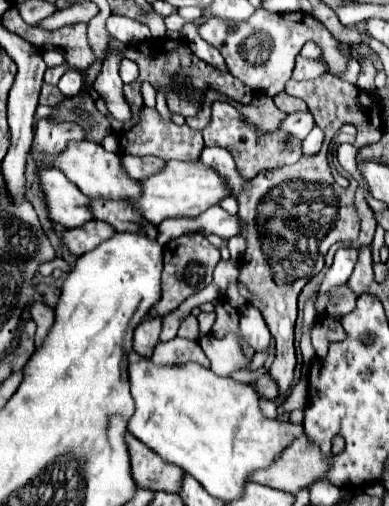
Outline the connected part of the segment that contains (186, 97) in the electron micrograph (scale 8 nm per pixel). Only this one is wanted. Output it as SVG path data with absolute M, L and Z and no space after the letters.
M108 34L105 57L112 50L116 50L118 54L134 60L140 68L138 80L124 86L124 96L130 102L134 112L140 112L142 106L144 106L144 100L142 100L142 84L144 82L150 82L154 90L162 90L164 96L166 96L166 104L168 104L170 112L182 114L184 118L196 116L200 112L204 90L216 90L220 94L234 98L240 104L252 102L254 90L250 86L244 86L244 82L240 82L238 78L232 78L232 74L220 74L216 68L212 68L210 64L206 64L204 60L194 56L184 40L164 40L164 38L160 38L160 40L162 40L160 44L156 44L156 40L138 42L138 44L124 44L124 42L118 42L114 36Z

